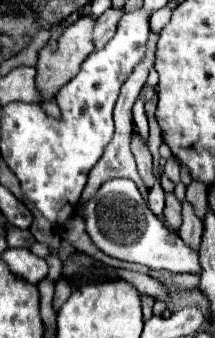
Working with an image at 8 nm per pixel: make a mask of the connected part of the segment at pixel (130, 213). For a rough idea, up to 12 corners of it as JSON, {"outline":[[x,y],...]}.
{"outline":[[135,182],[83,204],[85,232],[111,258],[199,274],[199,254],[147,208]]}

